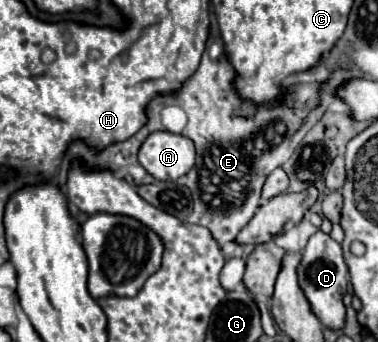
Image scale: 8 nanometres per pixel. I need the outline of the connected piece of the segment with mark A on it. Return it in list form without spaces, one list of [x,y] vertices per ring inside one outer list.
[[[157,131],[143,141],[139,149],[139,163],[159,181],[175,181],[193,167],[195,145],[191,145],[183,135]]]

